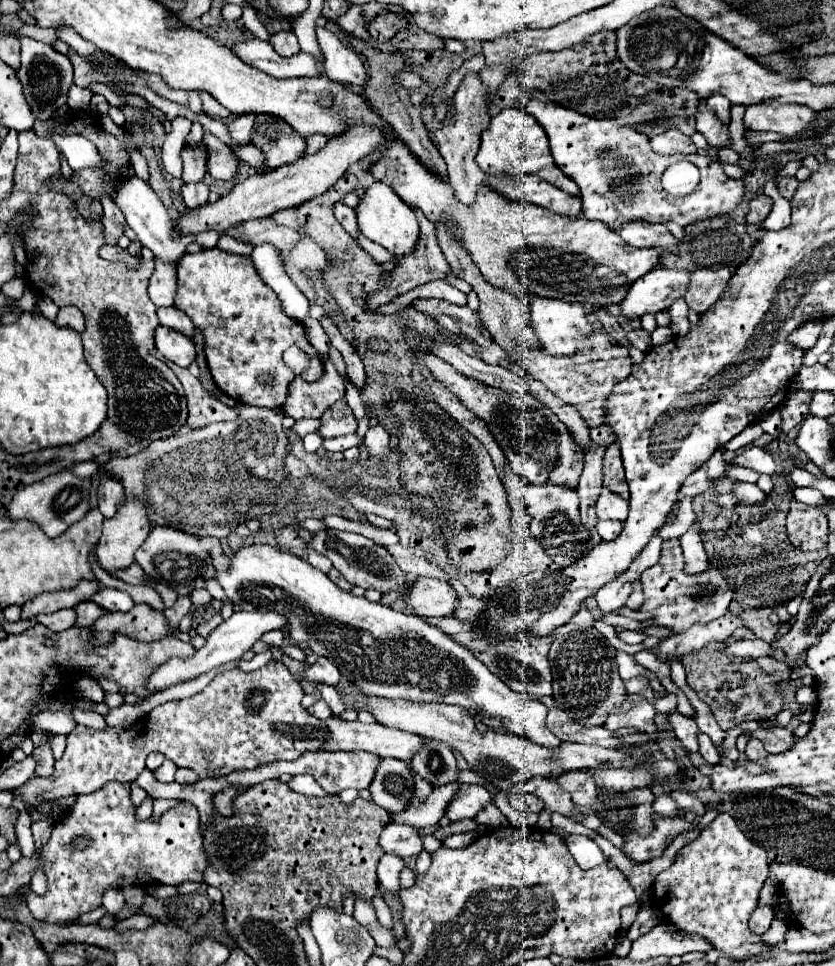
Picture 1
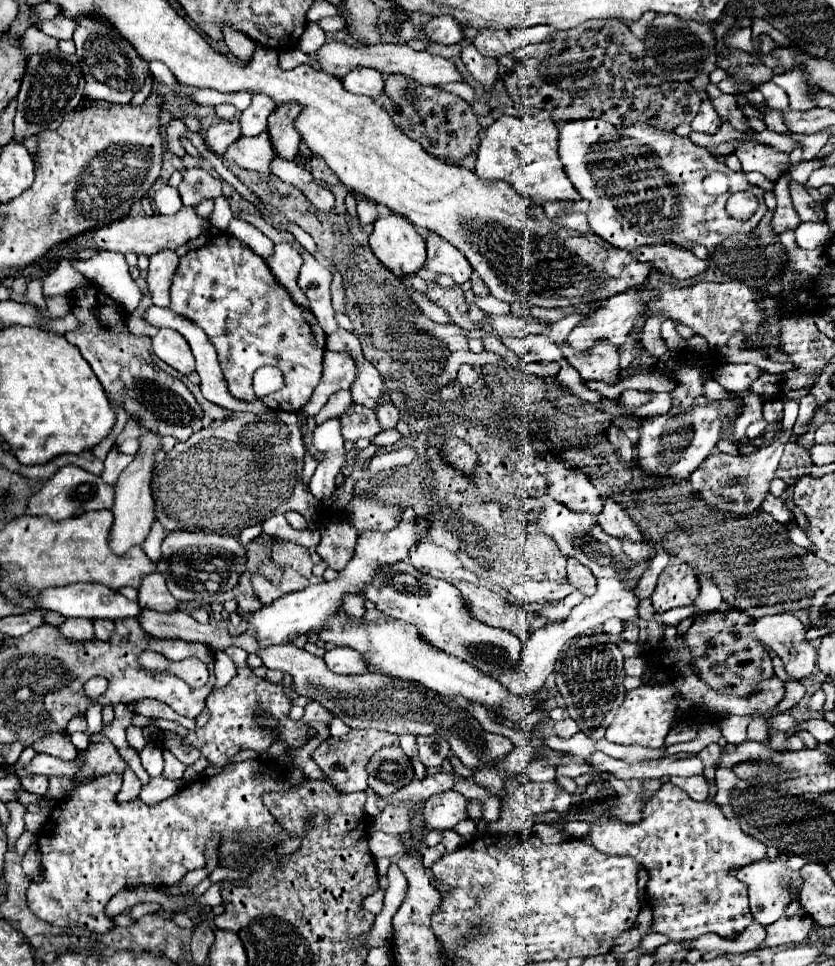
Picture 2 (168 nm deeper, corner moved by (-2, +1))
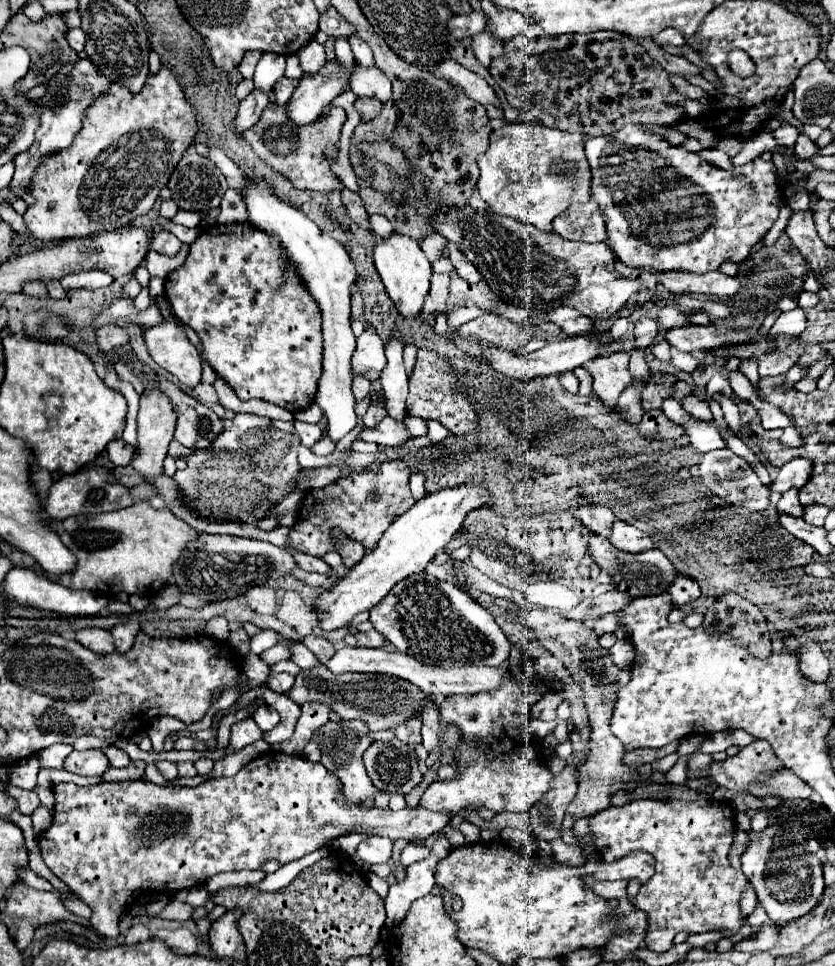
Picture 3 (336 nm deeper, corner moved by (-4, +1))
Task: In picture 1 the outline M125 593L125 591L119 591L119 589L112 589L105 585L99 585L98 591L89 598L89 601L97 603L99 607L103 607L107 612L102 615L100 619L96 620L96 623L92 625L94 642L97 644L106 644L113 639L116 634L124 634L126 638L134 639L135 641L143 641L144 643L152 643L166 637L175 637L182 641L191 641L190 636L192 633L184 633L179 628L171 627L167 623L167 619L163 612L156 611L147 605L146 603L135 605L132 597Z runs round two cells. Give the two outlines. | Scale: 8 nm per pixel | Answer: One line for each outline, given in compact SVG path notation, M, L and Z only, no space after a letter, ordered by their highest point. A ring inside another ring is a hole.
M99 585L98 591L89 598L89 601L97 603L99 607L103 607L106 612L123 612L127 613L134 607L134 601L129 593L112 589L105 585Z
M146 603L134 604L127 613L107 612L92 625L94 642L106 644L116 634L144 643L152 643L166 637L175 637L182 641L191 641L192 633L184 633L179 628L171 627L163 612L156 611Z

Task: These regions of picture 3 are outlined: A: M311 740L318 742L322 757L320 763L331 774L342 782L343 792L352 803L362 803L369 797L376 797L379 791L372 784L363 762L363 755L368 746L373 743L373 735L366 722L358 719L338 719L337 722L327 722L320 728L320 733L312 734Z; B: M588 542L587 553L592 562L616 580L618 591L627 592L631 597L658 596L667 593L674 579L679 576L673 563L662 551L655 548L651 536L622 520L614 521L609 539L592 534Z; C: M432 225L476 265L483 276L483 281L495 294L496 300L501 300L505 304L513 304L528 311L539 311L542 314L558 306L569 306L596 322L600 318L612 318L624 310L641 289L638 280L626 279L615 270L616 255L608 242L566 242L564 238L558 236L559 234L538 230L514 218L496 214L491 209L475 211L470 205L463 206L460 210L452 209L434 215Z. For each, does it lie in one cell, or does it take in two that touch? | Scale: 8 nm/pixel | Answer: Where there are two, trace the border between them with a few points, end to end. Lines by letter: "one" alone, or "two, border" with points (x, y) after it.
A: one
B: two, border (609, 539), (609, 542), (615, 548), (632, 553), (638, 553), (654, 547)
C: one

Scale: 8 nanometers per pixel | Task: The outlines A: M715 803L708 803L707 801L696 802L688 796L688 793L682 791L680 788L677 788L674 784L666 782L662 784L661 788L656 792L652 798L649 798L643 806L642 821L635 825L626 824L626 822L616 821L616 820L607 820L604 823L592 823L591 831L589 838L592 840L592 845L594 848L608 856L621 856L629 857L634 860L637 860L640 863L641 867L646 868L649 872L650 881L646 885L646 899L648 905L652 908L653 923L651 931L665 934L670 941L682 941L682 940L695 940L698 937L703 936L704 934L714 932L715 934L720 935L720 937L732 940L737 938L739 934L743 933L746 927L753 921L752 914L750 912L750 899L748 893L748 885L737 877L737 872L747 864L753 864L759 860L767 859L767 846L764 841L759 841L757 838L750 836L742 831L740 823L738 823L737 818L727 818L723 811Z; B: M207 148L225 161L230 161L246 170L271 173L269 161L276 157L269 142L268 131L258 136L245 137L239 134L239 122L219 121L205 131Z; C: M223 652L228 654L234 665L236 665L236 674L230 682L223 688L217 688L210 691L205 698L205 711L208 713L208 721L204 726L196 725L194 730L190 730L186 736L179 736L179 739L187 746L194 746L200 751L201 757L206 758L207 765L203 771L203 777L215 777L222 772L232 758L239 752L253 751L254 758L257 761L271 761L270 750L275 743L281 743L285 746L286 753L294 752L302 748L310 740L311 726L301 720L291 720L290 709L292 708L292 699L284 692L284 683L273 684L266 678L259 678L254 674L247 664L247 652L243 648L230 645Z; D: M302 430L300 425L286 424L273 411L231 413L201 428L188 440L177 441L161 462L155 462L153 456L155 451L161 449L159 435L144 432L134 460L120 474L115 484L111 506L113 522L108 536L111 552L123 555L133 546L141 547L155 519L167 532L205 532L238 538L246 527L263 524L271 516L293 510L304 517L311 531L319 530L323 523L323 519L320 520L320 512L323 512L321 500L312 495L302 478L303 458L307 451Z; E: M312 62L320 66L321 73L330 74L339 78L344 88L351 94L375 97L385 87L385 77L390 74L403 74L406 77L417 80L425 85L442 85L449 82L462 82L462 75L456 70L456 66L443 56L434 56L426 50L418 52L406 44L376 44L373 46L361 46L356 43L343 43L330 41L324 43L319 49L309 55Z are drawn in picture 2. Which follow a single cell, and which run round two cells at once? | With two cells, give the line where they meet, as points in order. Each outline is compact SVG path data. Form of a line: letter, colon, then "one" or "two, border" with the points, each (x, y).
A: one
B: two, border (240, 137), (224, 151), (222, 156)
C: one
D: two, border (155, 462), (150, 478), (155, 518)
E: two, border (385, 76), (375, 68), (357, 65), (340, 78)

